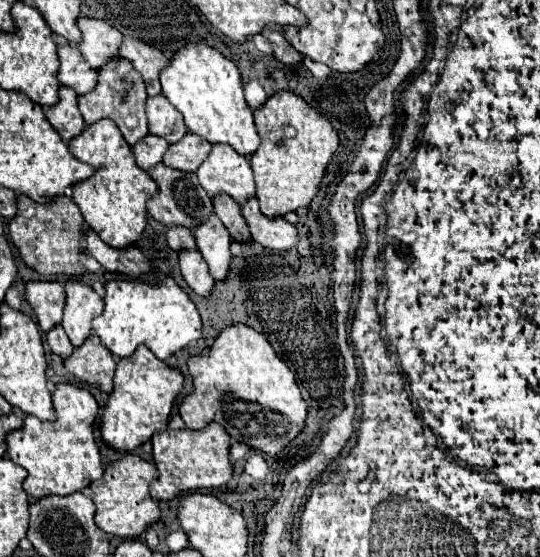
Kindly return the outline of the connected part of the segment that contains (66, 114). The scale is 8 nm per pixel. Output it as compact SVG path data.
M62 85L58 91L58 103L46 107L44 115L66 143L76 137L86 125L76 105L76 93L66 85Z

